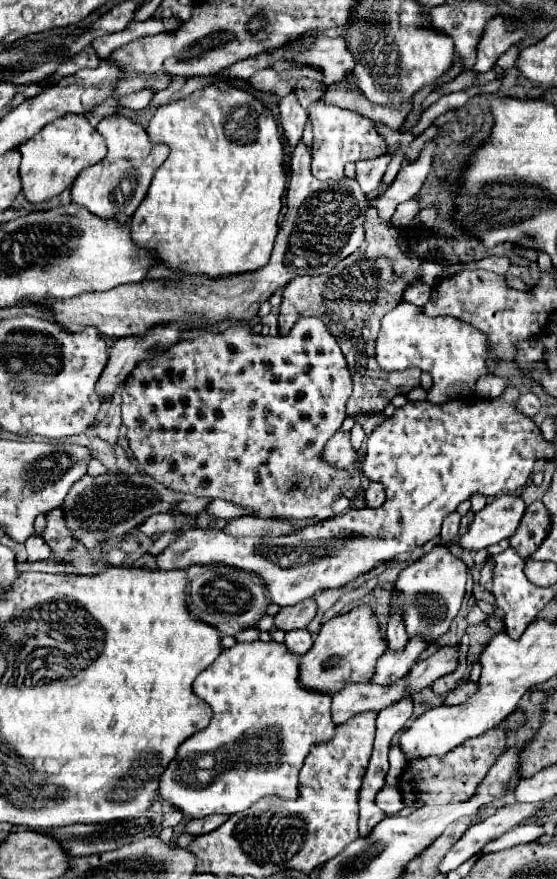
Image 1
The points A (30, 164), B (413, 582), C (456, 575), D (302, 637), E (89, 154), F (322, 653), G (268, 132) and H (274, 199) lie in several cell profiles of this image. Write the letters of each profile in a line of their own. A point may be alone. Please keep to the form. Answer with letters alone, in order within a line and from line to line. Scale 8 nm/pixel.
A E
B C
D
F
G H

